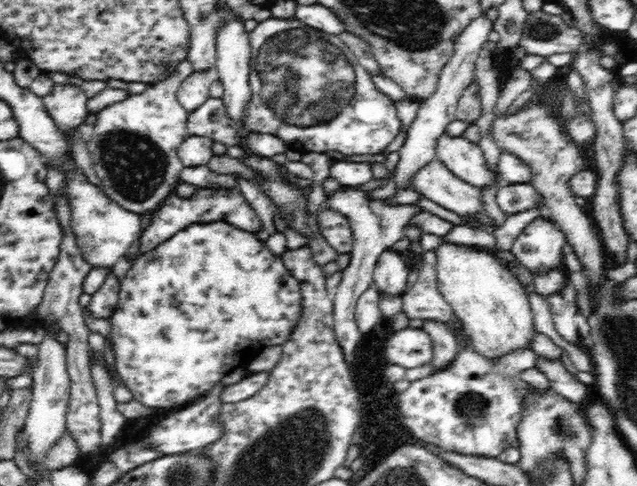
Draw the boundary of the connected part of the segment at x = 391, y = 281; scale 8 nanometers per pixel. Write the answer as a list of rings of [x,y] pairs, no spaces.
[[[391,249],[384,250],[373,272],[373,287],[378,293],[404,296],[409,269],[405,260]]]

